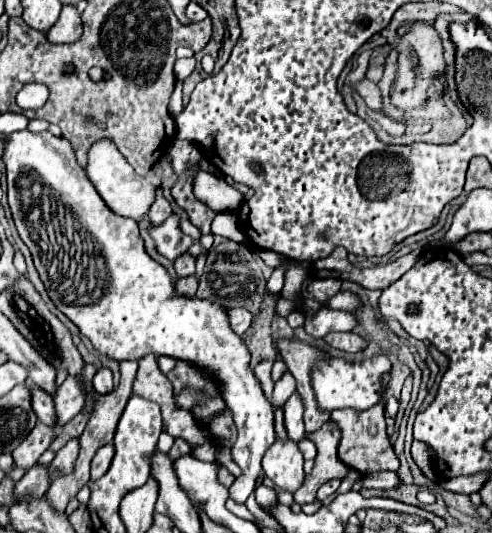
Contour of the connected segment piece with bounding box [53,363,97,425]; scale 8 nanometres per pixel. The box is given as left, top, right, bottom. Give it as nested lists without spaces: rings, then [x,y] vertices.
[[[87,363],[81,377],[67,377],[65,383],[59,387],[55,399],[55,409],[57,409],[57,421],[59,425],[69,423],[85,405],[85,393],[91,389],[93,375],[97,373],[97,367]]]

